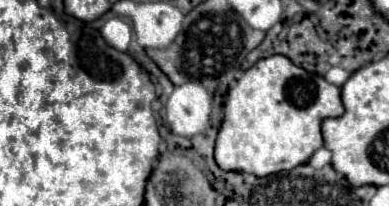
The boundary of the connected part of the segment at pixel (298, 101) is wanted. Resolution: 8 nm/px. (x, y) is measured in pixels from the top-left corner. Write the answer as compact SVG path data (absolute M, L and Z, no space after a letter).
M271 55L267 59L259 59L227 93L225 117L215 145L215 161L221 169L245 171L257 177L267 177L279 171L293 169L307 163L311 155L319 147L323 147L321 123L327 117L341 117L343 113L345 107L341 101L341 89L337 85L331 85L325 77L309 75L305 69L293 65L285 55Z

